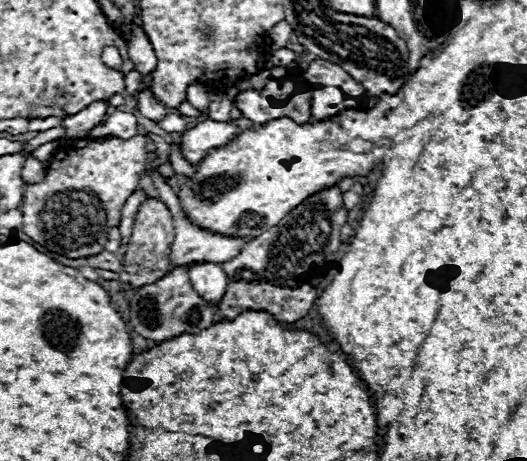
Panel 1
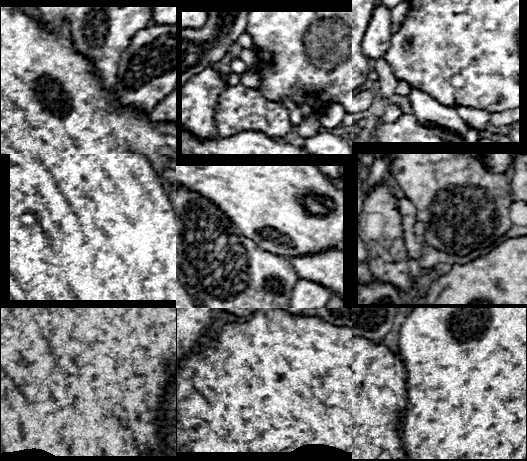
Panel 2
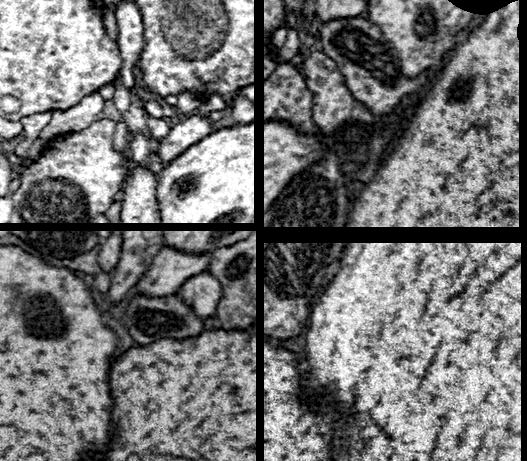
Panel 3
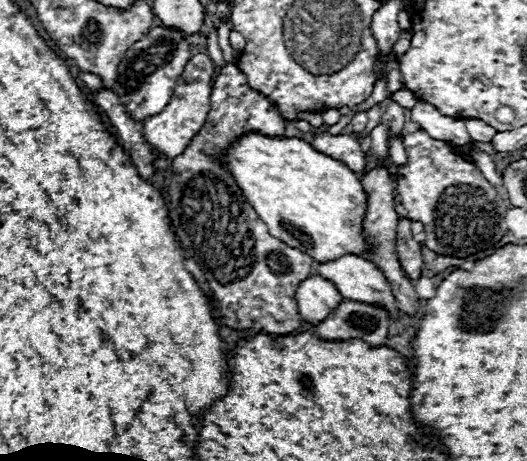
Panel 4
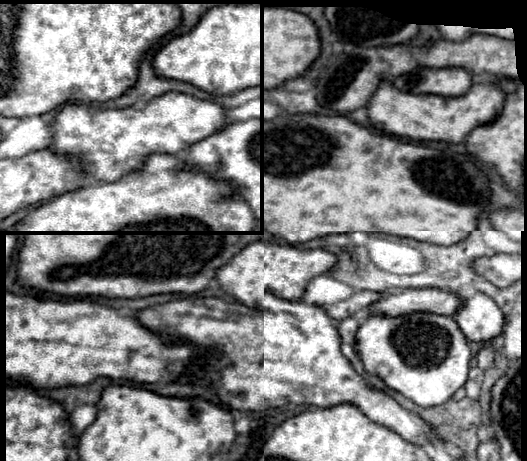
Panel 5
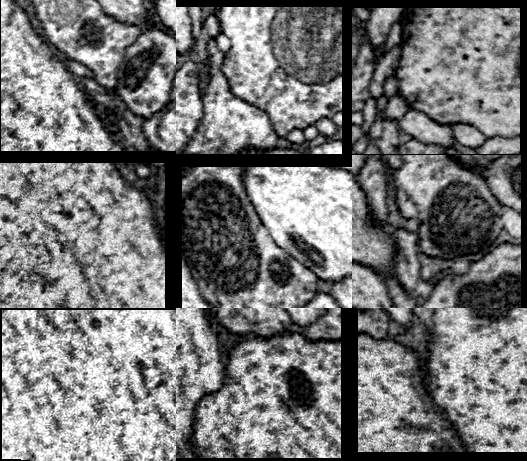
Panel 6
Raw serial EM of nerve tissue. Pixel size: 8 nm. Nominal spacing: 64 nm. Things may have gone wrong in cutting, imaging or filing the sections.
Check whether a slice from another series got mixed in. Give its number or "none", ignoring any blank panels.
5

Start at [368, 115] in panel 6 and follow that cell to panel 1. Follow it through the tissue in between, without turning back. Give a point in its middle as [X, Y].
[180, 166]

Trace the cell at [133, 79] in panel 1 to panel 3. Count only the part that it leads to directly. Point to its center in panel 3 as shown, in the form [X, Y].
[121, 96]

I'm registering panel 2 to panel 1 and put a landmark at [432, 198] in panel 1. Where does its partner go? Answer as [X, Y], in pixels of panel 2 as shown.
[103, 190]

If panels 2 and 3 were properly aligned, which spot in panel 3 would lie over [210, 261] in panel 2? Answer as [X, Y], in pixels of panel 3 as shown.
[301, 261]

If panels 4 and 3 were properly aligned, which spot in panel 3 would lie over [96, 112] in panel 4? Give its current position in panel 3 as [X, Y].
[422, 108]

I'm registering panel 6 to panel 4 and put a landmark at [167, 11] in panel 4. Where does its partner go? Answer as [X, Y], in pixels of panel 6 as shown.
[167, 7]

